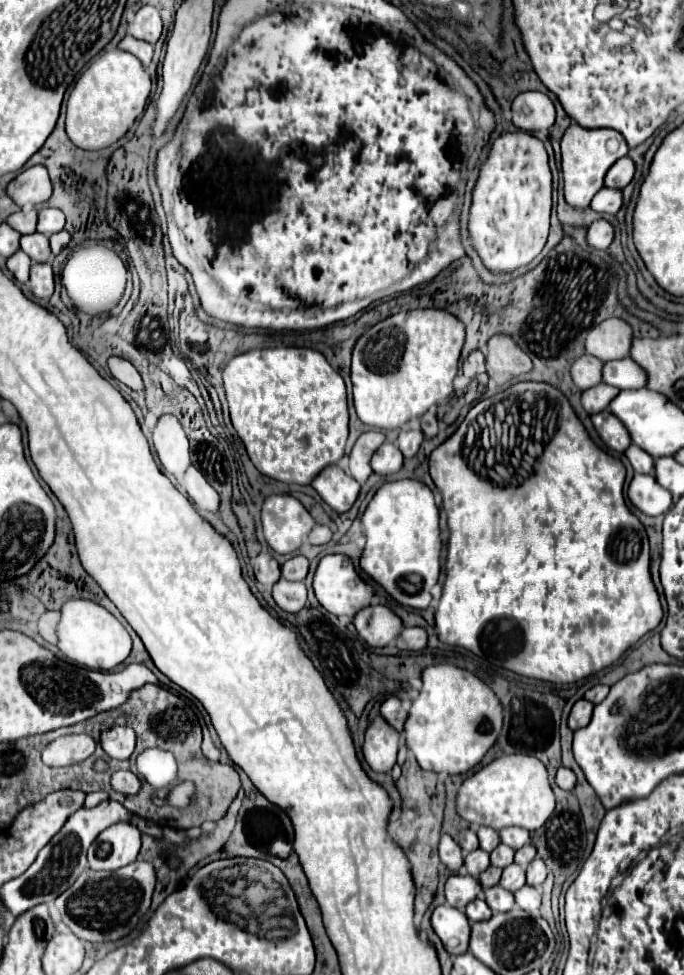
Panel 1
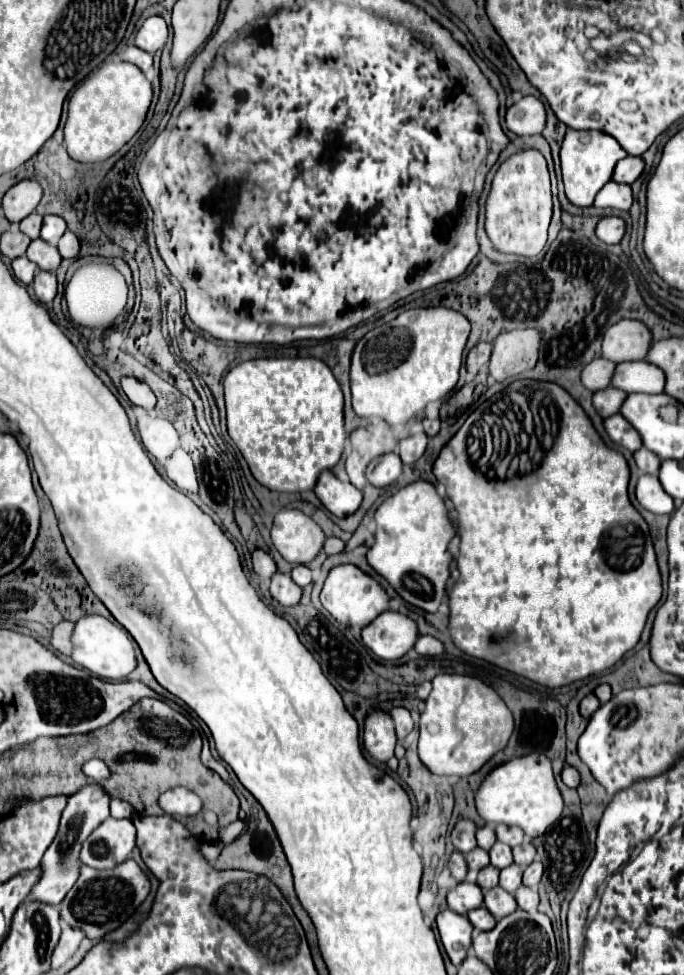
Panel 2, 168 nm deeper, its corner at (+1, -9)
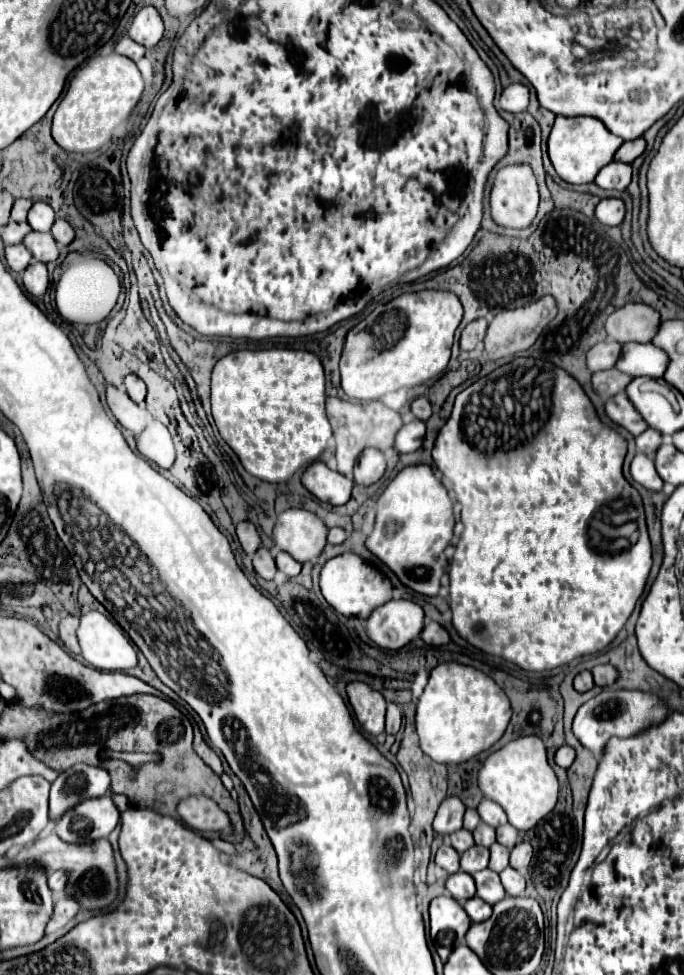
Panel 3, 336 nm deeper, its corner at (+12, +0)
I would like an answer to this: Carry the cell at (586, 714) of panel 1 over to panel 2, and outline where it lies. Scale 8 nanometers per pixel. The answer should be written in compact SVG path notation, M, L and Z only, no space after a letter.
M589 694L589 696L585 696L585 698L581 700L579 714L581 714L583 718L589 718L597 708L599 708L599 700L595 698L595 694Z

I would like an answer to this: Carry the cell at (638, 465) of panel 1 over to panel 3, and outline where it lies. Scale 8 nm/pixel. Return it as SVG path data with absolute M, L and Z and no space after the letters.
M648 427L642 435L636 437L636 447L638 447L640 453L644 453L648 457L654 457L656 451L658 451L658 447L662 445L662 441L664 441L664 437L656 429Z

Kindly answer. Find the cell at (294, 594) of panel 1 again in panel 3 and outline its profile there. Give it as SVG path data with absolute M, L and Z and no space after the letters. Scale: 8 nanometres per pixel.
M260 547L260 549L254 553L252 563L254 563L254 569L256 569L256 573L258 573L260 577L264 577L264 579L274 579L274 575L276 575L278 569L276 569L274 557L270 555L270 551L268 551L266 547Z

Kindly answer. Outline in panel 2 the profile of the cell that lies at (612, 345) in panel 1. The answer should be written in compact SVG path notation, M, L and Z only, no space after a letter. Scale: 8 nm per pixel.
M619 320L603 336L601 356L619 364L643 360L651 346L651 332L639 320Z

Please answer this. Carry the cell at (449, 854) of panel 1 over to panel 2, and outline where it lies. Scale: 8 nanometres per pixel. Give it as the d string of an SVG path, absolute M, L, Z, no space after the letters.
M453 852L451 858L449 858L449 870L451 870L451 876L457 880L457 882L463 882L465 880L465 874L467 874L467 864L465 864L465 856L461 852Z

